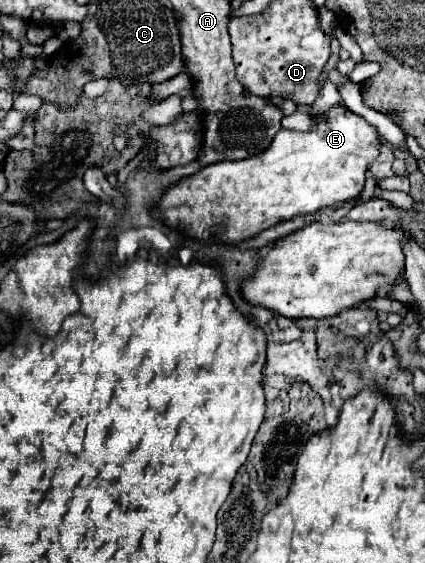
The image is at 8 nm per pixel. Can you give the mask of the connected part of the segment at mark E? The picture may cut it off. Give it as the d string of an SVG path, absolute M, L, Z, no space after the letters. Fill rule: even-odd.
M342 103L330 107L326 115L316 115L316 121L310 131L278 131L272 143L258 155L242 159L242 161L220 161L206 165L196 175L182 179L178 185L170 187L156 211L156 217L170 227L179 227L192 238L201 240L204 229L208 225L220 225L216 229L218 237L224 241L246 241L256 237L258 233L284 223L298 215L316 213L322 207L330 207L342 201L356 199L366 181L366 173L370 165L380 155L380 135L374 125L370 125L364 117L352 113Z

